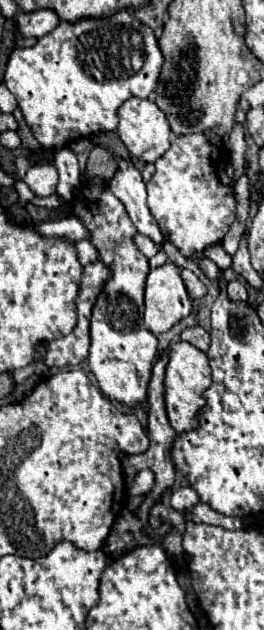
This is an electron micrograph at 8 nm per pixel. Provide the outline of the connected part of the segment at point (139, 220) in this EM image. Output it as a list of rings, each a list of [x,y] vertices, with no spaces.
[[[133,165],[119,169],[115,173],[115,177],[111,179],[111,191],[125,205],[137,231],[141,235],[147,235],[149,239],[153,239],[157,245],[163,245],[165,237],[163,237],[159,225],[155,223],[153,215],[147,209],[147,191],[145,191],[141,173]]]

